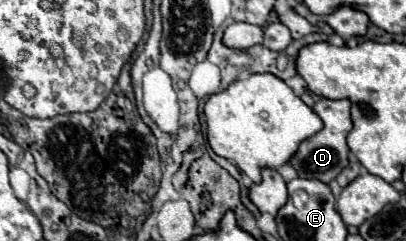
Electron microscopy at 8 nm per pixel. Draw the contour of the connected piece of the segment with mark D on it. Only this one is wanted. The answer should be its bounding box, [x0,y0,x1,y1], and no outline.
[290,98,352,182]

